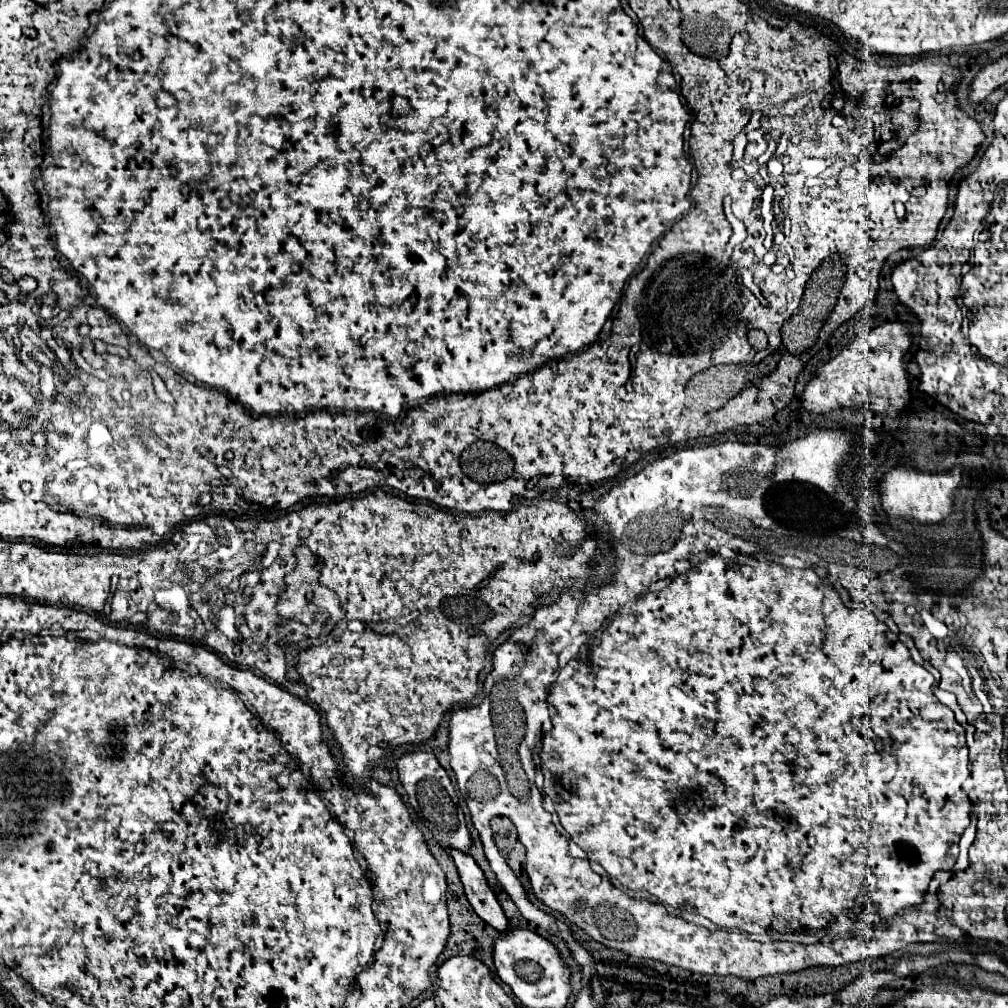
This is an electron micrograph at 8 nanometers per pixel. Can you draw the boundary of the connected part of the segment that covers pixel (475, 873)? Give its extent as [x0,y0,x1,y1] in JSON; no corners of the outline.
[452,850,508,932]

